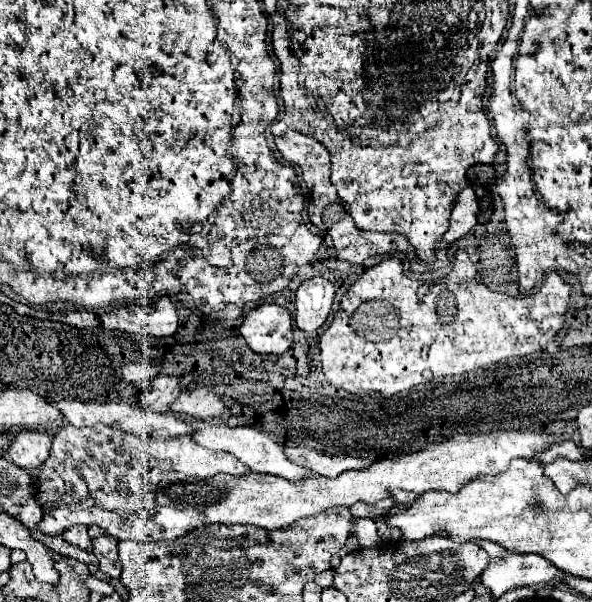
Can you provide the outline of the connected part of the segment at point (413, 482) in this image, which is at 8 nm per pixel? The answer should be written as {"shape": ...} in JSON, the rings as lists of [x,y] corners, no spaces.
{"shape":[[[497,431],[485,435],[455,435],[447,441],[437,441],[427,445],[421,451],[395,457],[381,459],[371,463],[367,469],[351,469],[341,473],[335,479],[327,477],[307,477],[305,481],[291,483],[283,477],[263,475],[263,473],[245,473],[245,475],[215,475],[209,479],[189,479],[183,473],[171,471],[161,481],[157,489],[157,513],[147,519],[127,517],[123,519],[115,511],[105,511],[95,507],[95,501],[89,497],[77,505],[59,505],[57,509],[49,509],[49,515],[43,517],[39,529],[49,535],[61,535],[71,525],[97,525],[105,529],[109,535],[117,539],[133,539],[139,543],[151,543],[161,539],[175,539],[191,529],[209,523],[223,525],[259,525],[265,529],[281,529],[289,527],[293,521],[319,515],[325,509],[339,505],[353,505],[363,501],[373,505],[381,499],[391,497],[393,491],[411,491],[423,495],[427,491],[447,491],[457,493],[463,483],[479,477],[479,475],[497,475],[509,467],[509,461],[515,457],[531,459],[535,451],[543,451],[545,447],[563,441],[563,437],[547,435],[547,433],[531,433],[531,431]]]}

